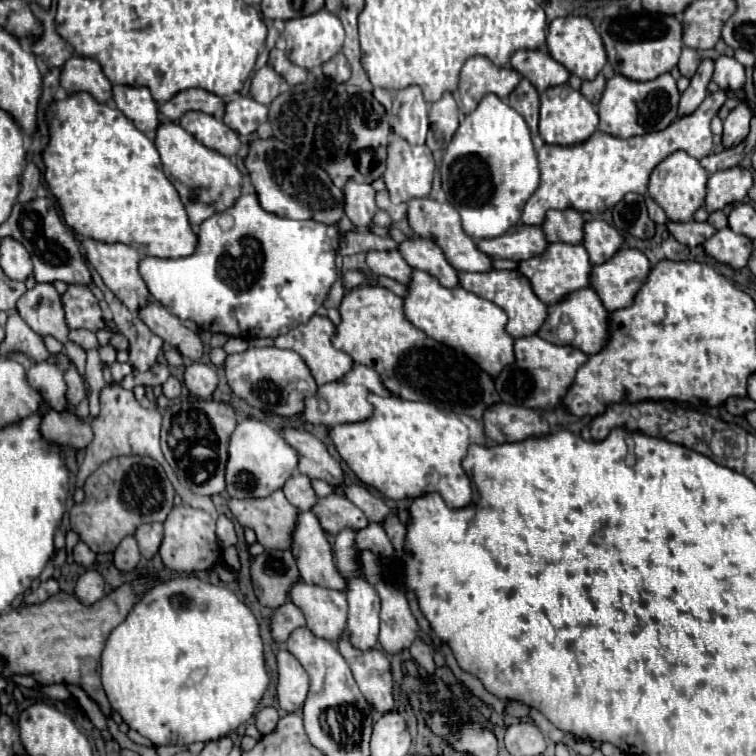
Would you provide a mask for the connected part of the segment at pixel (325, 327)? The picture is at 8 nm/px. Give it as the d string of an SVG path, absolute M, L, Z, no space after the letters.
M315 314L315 316L309 318L309 322L299 324L299 326L295 326L295 330L289 330L287 334L275 338L275 346L277 346L277 348L295 350L295 352L305 360L305 364L309 366L315 382L321 386L321 384L339 380L339 378L341 378L345 372L349 372L351 366L353 366L353 360L351 360L349 354L333 348L333 344L331 344L333 332L335 332L335 326L329 322L329 318Z

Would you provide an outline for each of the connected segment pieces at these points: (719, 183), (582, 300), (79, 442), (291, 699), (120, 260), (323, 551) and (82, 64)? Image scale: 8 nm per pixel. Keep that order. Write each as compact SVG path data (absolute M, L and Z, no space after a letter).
M735 166L731 170L723 170L713 174L707 182L707 196L705 196L705 210L723 210L727 204L741 202L753 184L753 176L749 170Z
M581 288L581 290L575 290L575 292L567 294L567 296L565 296L563 300L559 300L555 306L549 306L547 318L545 318L545 322L543 322L543 326L539 328L537 334L539 334L543 340L547 340L547 342L557 344L557 338L555 338L553 330L555 330L557 322L567 320L567 322L571 322L571 324L575 326L575 330L577 330L577 336L575 336L575 340L571 342L571 346L591 356L591 354L597 354L597 352L603 348L603 344L607 342L607 334L609 334L607 318L609 318L609 314L607 314L607 310L603 308L599 296L595 294L595 290L593 290L593 288Z
M49 410L41 422L41 432L49 442L57 442L61 446L73 446L73 448L85 448L93 440L91 422L79 420L77 416L71 416L69 412L55 412Z
M289 650L277 652L277 672L279 682L276 695L279 706L284 712L295 712L297 708L303 706L309 690L307 672Z
M81 238L79 244L83 246L83 254L87 256L87 260L91 262L91 266L99 272L99 276L103 278L103 282L107 284L107 288L131 310L137 312L141 306L147 304L149 298L149 290L143 282L143 278L137 272L137 264L139 264L139 252L127 244L105 244L105 242L97 242L91 238Z
M299 512L293 530L291 552L295 554L295 562L303 582L327 586L333 590L345 590L347 584L333 564L331 544L321 530L315 514Z
M71 56L61 68L61 86L69 92L89 92L97 102L111 100L111 82L101 72L101 66L83 56Z

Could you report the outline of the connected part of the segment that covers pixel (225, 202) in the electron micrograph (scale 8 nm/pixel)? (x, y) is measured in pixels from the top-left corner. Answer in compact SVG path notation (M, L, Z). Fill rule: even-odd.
M173 122L159 124L159 128L155 130L155 146L161 156L163 172L179 192L179 198L187 210L193 228L209 216L233 206L241 188L241 172L231 164L227 156L219 154L217 150L205 148L189 132L185 132L179 124Z

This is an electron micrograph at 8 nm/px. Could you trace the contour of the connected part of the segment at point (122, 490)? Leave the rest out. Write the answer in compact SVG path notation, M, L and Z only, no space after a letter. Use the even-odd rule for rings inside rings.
M119 456L107 460L85 482L85 500L69 512L71 530L95 552L113 552L117 544L147 522L163 522L173 508L173 486L159 462L147 456Z

